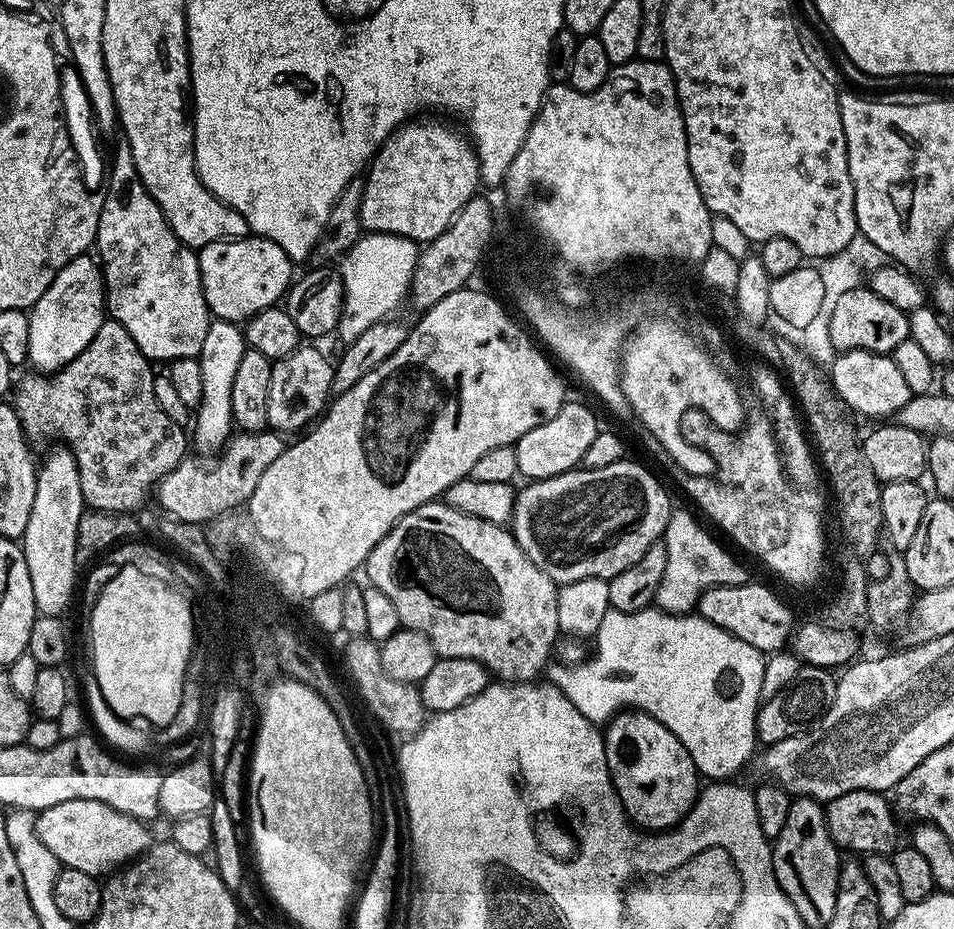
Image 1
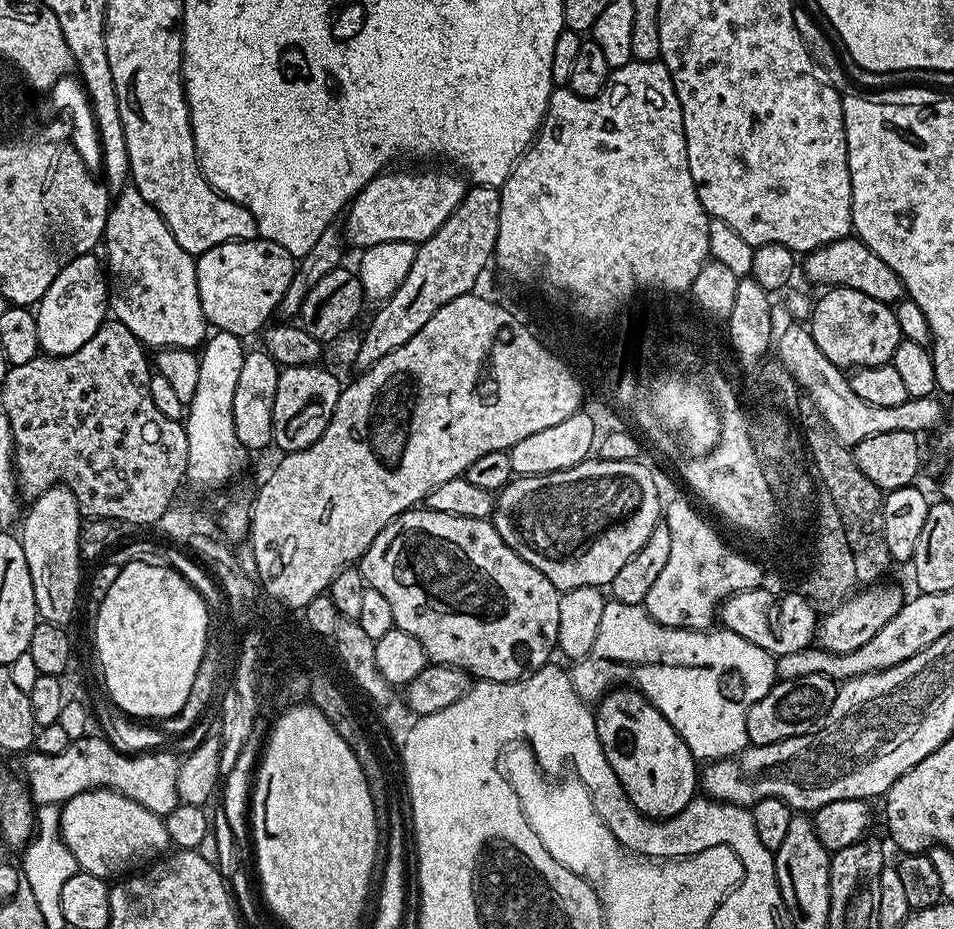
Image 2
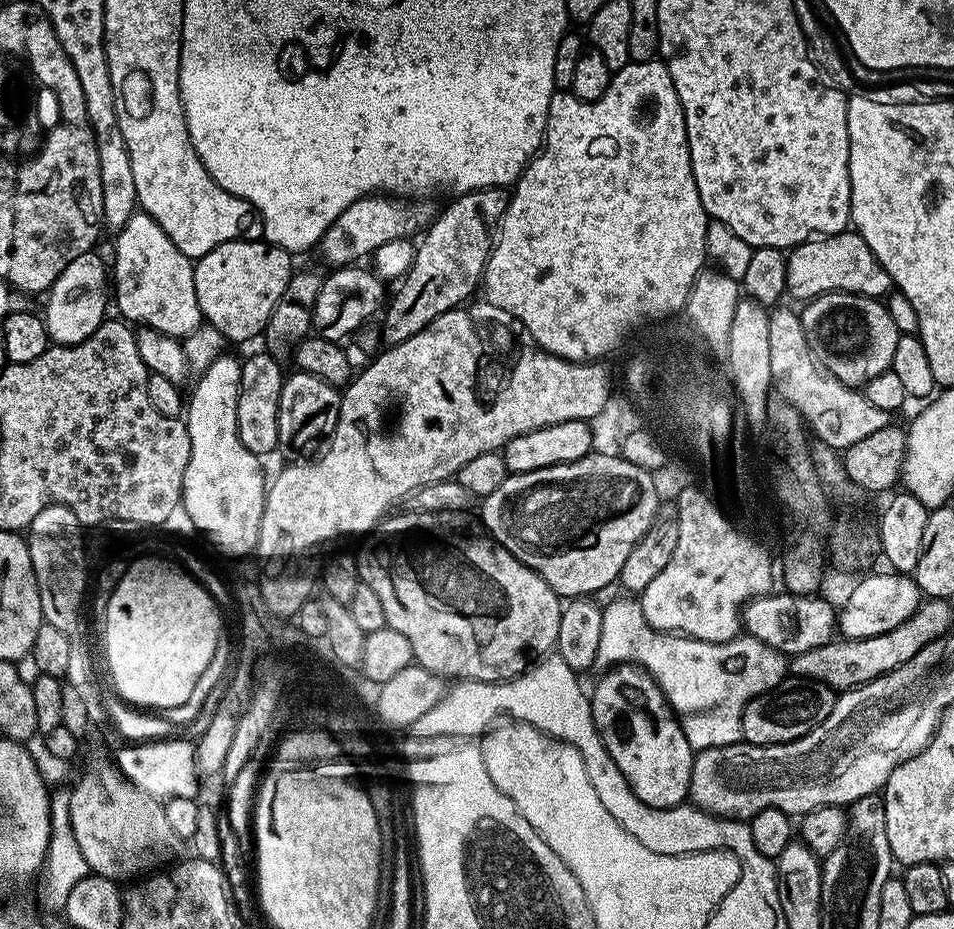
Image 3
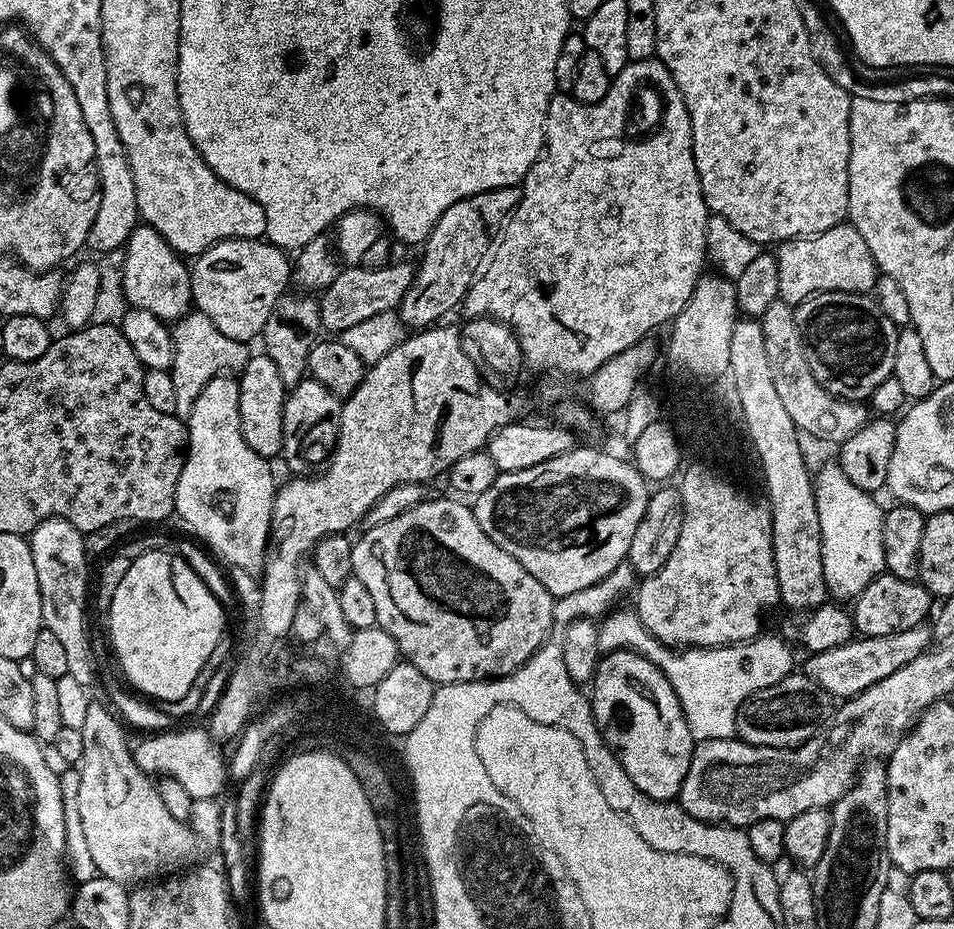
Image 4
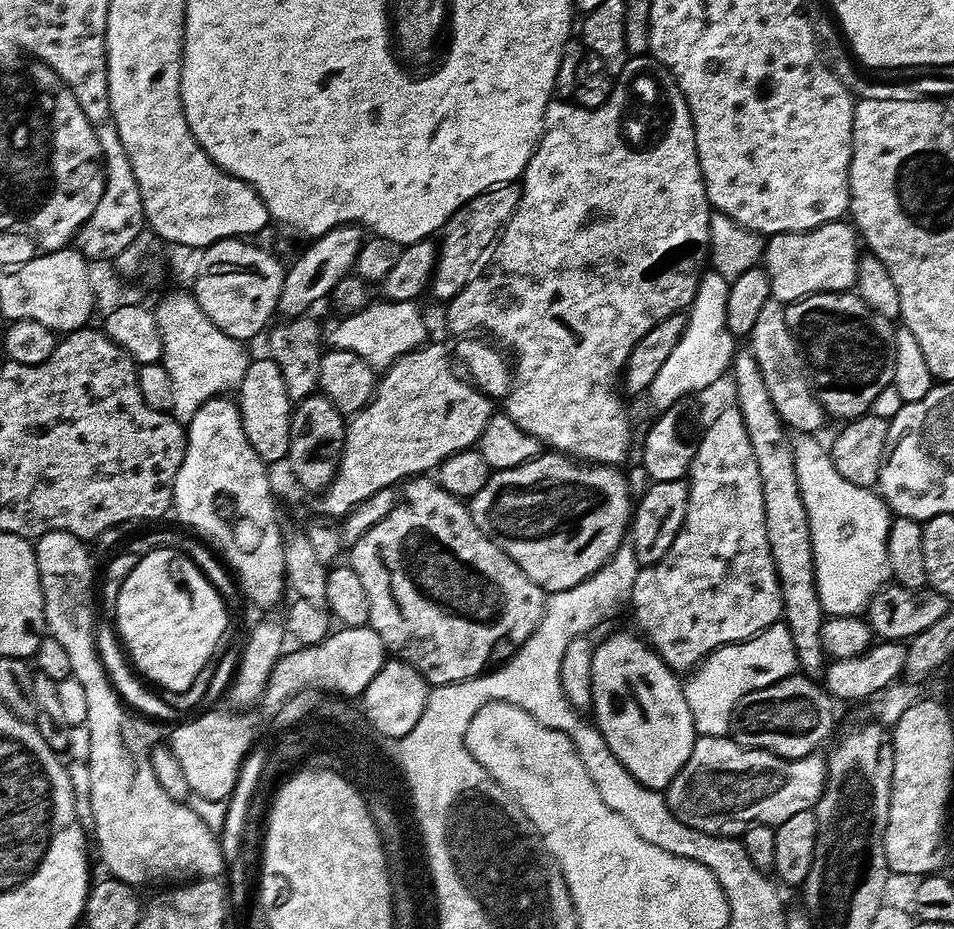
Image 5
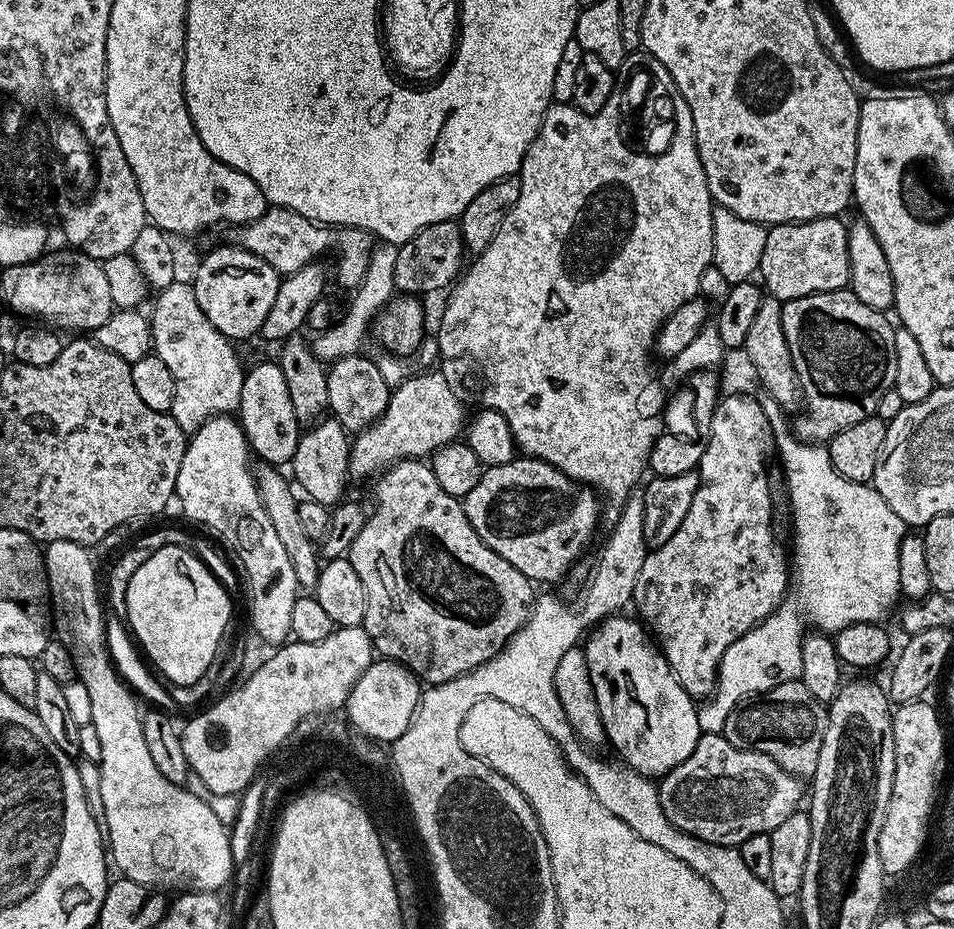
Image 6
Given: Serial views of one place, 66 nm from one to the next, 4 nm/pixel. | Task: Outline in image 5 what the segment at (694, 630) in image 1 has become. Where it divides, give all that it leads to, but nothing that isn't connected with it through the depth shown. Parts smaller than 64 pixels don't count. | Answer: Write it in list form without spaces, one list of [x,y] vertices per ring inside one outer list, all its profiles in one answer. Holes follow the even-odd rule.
[[[783,622],[770,625],[749,640],[714,650],[682,684],[697,733],[702,736],[728,736],[732,730],[732,712],[738,701],[754,690],[785,680],[797,668],[794,642],[788,625]]]

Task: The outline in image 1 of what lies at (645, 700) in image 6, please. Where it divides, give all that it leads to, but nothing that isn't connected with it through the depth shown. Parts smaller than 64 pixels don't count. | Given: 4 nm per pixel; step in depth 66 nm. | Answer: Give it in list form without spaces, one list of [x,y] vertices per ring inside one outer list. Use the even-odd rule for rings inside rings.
[[[639,710],[617,712],[608,721],[602,735],[606,762],[612,775],[612,785],[616,788],[618,798],[633,824],[649,832],[662,832],[680,824],[682,818],[686,818],[686,814],[691,810],[698,795],[696,763],[690,758],[686,746],[682,746],[682,742],[678,742],[678,738],[674,738],[674,734],[670,734],[670,730],[662,726],[662,722]]]

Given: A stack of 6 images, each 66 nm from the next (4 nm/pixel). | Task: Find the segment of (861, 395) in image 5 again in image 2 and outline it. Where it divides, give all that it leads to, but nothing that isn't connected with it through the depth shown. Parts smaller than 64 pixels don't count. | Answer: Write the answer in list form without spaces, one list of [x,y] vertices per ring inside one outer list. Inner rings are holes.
[[[832,286],[819,301],[813,303],[810,317],[810,331],[818,350],[830,358],[839,368],[845,370],[855,370],[858,368],[869,368],[879,364],[887,364],[891,361],[894,350],[900,345],[902,339],[898,318],[895,311],[889,305],[878,302],[878,298],[870,298],[870,294],[862,294],[853,288],[842,288]]]

